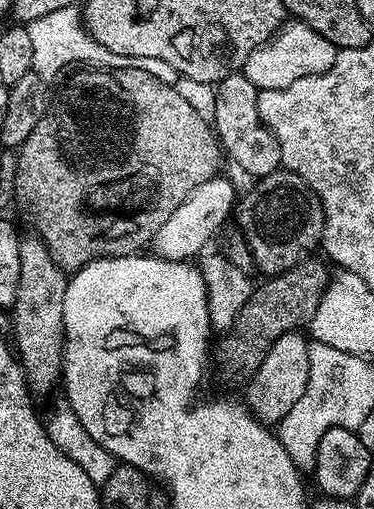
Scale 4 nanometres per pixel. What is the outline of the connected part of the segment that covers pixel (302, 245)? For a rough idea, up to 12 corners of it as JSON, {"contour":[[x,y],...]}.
{"contour":[[296,173],[258,178],[237,205],[263,275],[308,260],[323,204]]}

